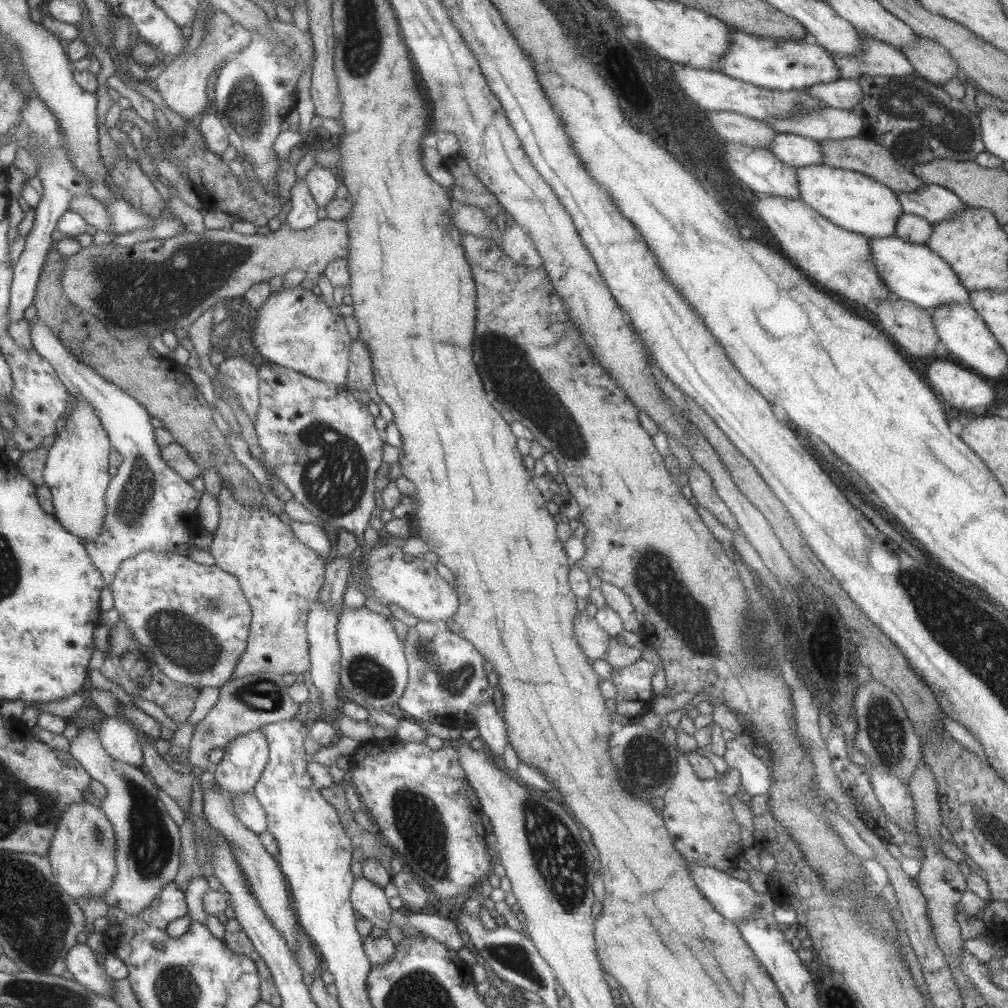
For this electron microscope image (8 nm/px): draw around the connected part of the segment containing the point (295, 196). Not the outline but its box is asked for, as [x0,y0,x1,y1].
[285,178,317,230]

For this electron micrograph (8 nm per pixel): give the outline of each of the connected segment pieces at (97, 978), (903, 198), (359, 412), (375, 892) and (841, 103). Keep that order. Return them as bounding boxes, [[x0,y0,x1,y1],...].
[[65,943,113,999],[895,184,967,222],[254,361,384,549],[350,877,391,932],[806,79,863,110]]

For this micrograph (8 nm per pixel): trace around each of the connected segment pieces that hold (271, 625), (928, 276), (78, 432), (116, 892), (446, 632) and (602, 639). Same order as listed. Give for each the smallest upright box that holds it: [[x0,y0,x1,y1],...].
[[208,485,325,679],[868,235,969,310],[42,401,112,542],[68,727,180,914],[396,620,493,729],[574,611,610,662]]

